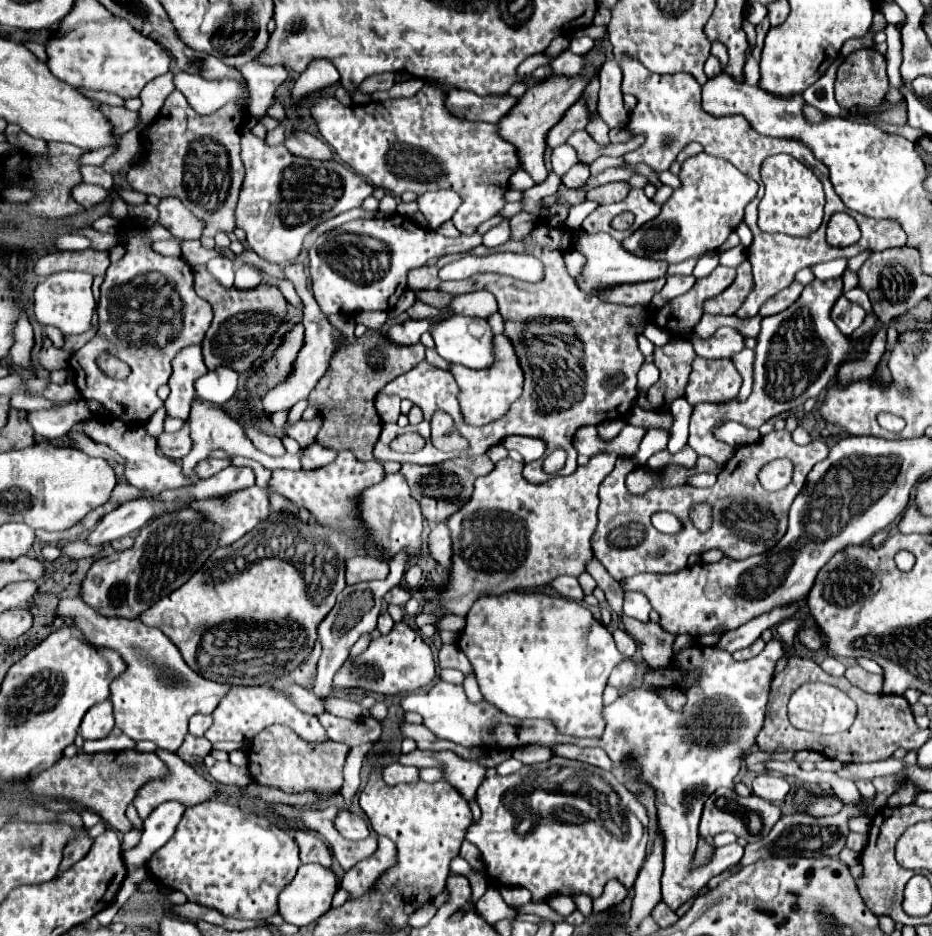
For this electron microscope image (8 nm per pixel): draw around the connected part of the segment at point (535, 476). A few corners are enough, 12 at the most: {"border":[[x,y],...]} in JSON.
{"border":[[543,459],[531,463],[531,483],[545,483],[553,475],[541,471]]}

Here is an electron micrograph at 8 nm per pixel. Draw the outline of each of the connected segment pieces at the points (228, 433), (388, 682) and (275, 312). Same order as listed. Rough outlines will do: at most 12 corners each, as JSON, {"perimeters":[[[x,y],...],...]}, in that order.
{"perimeters":[[[197,397],[189,413],[193,449],[181,461],[193,477],[197,461],[225,449],[267,469],[301,469],[303,449],[269,457],[219,405]],[[399,621],[333,679],[405,695],[437,677],[429,645]],[[192,266],[213,307],[207,369],[245,371],[285,317],[277,287],[221,287]]]}

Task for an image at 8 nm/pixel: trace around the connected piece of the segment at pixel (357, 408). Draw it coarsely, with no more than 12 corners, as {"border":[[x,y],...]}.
{"border":[[381,331],[347,337],[315,389],[317,443],[371,461],[375,397],[425,359]]}

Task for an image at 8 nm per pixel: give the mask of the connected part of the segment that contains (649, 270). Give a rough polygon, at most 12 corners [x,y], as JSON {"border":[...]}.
{"border":[[586,200],[565,221],[585,255],[575,283],[599,295],[665,277],[667,263],[627,253],[609,233],[580,229],[597,207]]}

